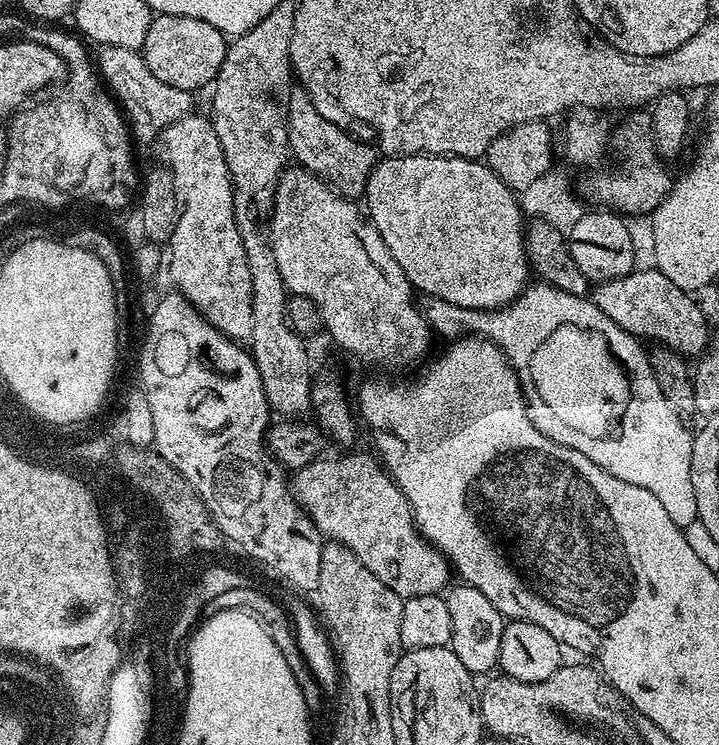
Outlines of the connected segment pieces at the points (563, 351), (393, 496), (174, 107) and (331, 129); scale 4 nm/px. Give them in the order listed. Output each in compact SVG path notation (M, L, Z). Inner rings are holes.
M532 282L520 293L516 300L510 301L504 308L498 308L491 312L454 306L454 302L442 302L442 298L425 295L419 297L418 303L420 312L437 337L445 336L445 341L451 342L457 338L478 336L480 339L488 340L491 344L500 348L500 353L504 355L508 365L513 368L520 380L520 390L528 404L530 418L534 422L534 426L538 426L538 430L542 430L545 441L570 446L570 450L578 450L578 454L586 454L586 458L590 458L590 462L594 462L594 466L602 466L602 470L614 474L614 478L622 478L622 482L630 482L634 486L642 486L646 490L650 490L650 494L654 494L654 498L658 498L658 502L662 502L666 514L670 514L670 518L674 518L674 522L679 528L685 529L689 524L697 523L698 502L694 498L694 486L690 482L693 433L688 432L687 426L684 425L687 423L670 407L666 402L666 398L662 398L662 390L658 390L658 386L652 377L652 367L648 361L649 353L647 351L643 352L639 348L641 345L637 342L637 339L632 337L626 330L622 330L622 326L610 322L610 318L606 318L606 314L602 314L602 310L598 310L598 306L592 303L591 299L566 294L566 290L558 290L554 286L543 282Z
M356 452L353 456L340 456L337 460L321 458L310 466L295 469L290 480L292 495L303 508L314 526L320 531L321 537L329 541L345 544L360 559L362 566L374 574L394 590L401 598L410 596L431 596L443 593L449 587L450 561L440 549L428 543L416 527L412 516L412 507L402 494L402 490L394 481L388 469L380 463L375 455L367 456L364 452Z
M106 44L99 49L99 52L99 75L107 91L118 101L123 115L133 125L136 123L140 128L159 130L178 122L180 118L193 111L193 93L178 90L178 86L166 86L166 82L154 78L154 74L150 74L150 66L146 66L143 55L137 49Z
M303 86L293 87L289 95L288 114L288 151L291 159L307 172L313 172L319 180L325 180L338 195L349 198L363 197L366 182L378 162L377 149L373 145L372 149L366 141L355 140L350 133L343 132L316 107L317 101Z

